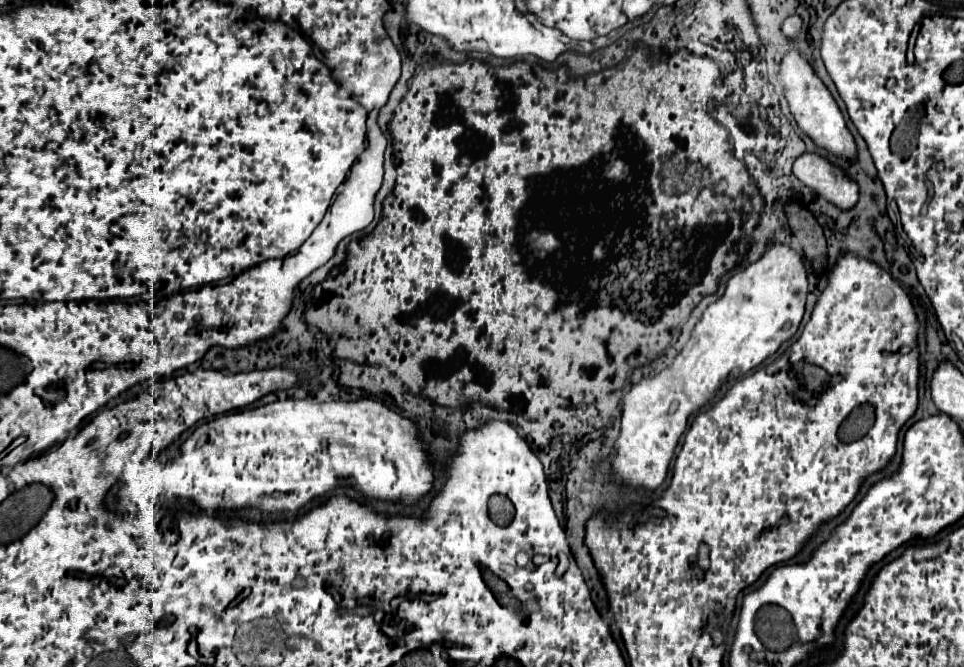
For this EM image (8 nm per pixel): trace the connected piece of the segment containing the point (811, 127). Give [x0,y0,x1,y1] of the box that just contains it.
[779,49,857,159]

